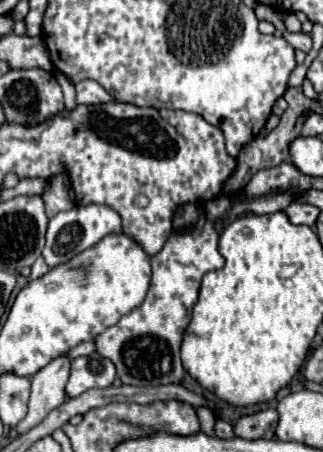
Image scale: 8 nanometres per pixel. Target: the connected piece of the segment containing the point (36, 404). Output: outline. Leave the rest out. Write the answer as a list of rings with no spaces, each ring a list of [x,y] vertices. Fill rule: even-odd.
[[[67,354],[57,356],[47,366],[31,376],[31,398],[29,412],[17,424],[17,432],[25,434],[35,424],[39,424],[51,410],[59,408],[65,400],[65,384],[71,368],[71,358]]]

